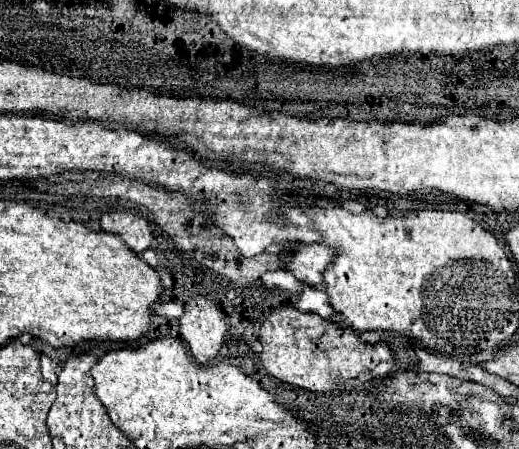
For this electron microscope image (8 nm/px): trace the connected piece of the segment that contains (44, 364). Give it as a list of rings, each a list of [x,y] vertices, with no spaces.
[[[41,356],[41,374],[55,386],[57,384],[57,364],[49,356]]]

